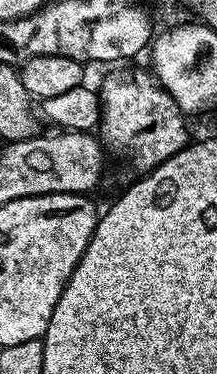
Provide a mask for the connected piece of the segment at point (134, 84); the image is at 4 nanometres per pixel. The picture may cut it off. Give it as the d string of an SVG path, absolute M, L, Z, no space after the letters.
M151 70L112 71L98 86L100 97L100 126L98 138L109 152L124 154L132 162L136 173L154 170L174 153L178 153L190 142L185 112L180 110L178 101Z

